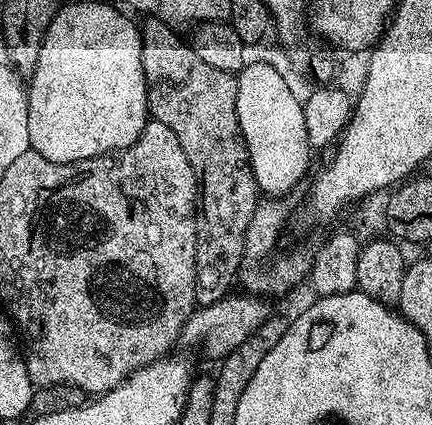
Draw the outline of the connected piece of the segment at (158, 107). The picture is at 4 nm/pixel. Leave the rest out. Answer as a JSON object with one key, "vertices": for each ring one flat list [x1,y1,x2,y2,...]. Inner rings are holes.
{"vertices":[[148,16,143,21,140,26,140,39,142,68,148,85,148,113,155,121,166,124,166,128,170,128,174,136,178,136,178,144,182,144,182,153,186,156,186,160,190,160,190,168,194,168,194,176,198,183,196,301,201,307,208,306,227,297,233,289,232,282,234,286,237,281,240,268,244,264,246,232,250,228,250,220,254,220,258,201,246,140,238,124,237,75,222,72,222,68,205,64,198,57,198,52,192,50,191,45,180,46,179,40,176,39,177,31,161,18]]}

